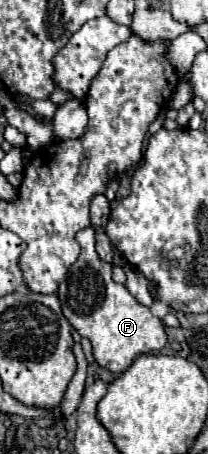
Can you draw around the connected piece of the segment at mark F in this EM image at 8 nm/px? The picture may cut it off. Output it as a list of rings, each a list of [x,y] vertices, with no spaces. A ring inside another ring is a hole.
[[[94,230],[92,240],[78,240],[78,244],[82,248],[80,258],[70,266],[66,280],[60,284],[58,300],[72,328],[92,342],[94,360],[102,368],[120,374],[136,356],[162,350],[166,344],[166,332],[160,318],[152,316],[152,312],[142,306],[126,286],[112,280],[112,266],[100,262],[100,256],[94,250]]]

